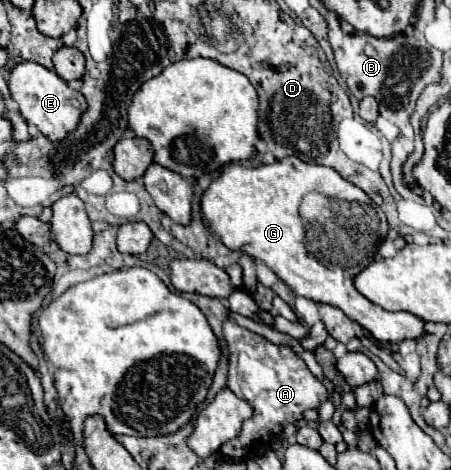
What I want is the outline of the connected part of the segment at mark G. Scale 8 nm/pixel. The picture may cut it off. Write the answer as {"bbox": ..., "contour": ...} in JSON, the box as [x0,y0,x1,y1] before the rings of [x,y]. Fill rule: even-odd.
{"bbox":[201,157,425,343],"contour":[[[285,157],[273,165],[259,167],[231,163],[205,189],[201,215],[209,223],[211,233],[221,235],[221,241],[229,249],[263,261],[295,295],[341,309],[377,341],[401,343],[405,339],[423,337],[425,329],[419,317],[403,311],[385,311],[353,289],[351,279],[373,261],[379,243],[387,235],[387,223],[383,211],[337,171],[323,165],[307,165],[297,157]],[[311,191],[325,195],[329,203],[327,211],[317,215],[315,221],[305,221],[303,227],[299,205]],[[305,241],[309,241],[309,249],[313,251],[307,251]]]}

